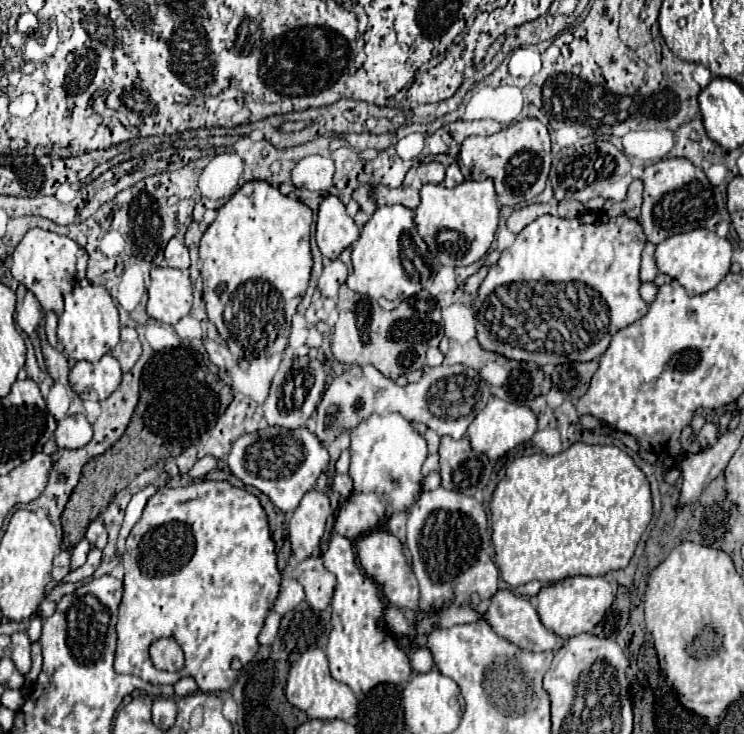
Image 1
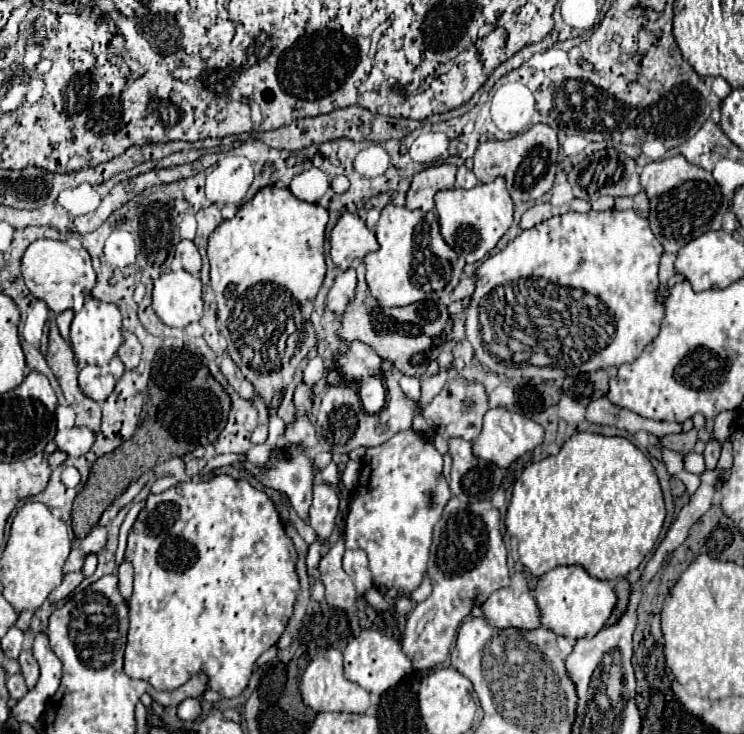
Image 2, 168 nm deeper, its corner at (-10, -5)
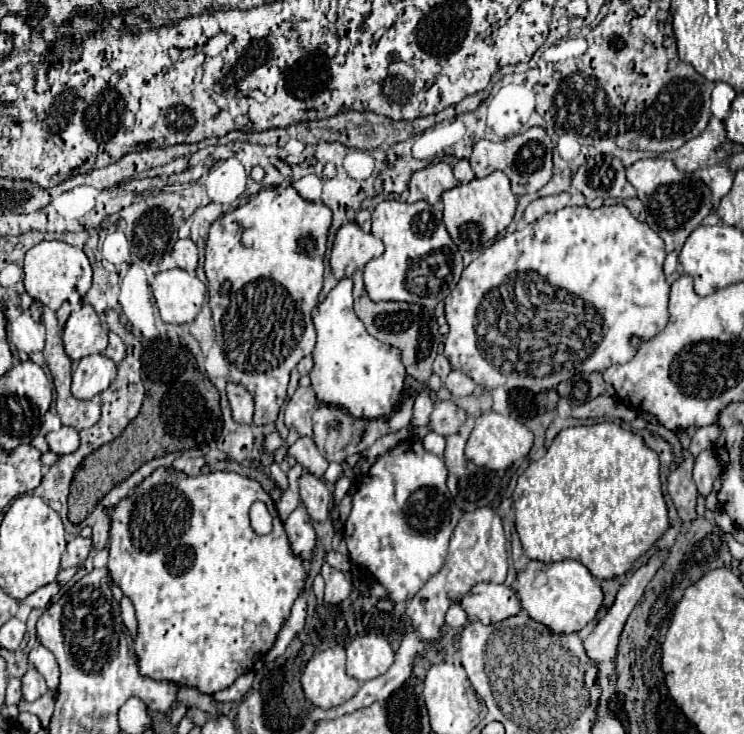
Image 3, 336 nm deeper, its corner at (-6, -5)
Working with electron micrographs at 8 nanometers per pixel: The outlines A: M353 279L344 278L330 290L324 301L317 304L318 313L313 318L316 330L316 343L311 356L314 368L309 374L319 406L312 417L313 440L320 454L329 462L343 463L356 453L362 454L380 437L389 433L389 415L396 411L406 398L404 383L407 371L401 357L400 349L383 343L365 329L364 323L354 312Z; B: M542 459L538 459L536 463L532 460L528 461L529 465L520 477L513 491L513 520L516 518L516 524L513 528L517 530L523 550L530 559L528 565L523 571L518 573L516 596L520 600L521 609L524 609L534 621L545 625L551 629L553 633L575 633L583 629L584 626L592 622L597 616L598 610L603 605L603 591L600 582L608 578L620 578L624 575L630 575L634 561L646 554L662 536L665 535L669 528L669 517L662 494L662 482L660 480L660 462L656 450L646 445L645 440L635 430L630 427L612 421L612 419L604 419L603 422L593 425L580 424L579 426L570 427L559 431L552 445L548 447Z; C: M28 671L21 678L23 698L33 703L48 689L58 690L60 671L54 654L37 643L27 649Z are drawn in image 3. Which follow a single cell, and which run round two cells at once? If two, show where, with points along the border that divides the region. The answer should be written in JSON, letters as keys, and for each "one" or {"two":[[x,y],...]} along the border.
{"A":{"two":[[319,404],[339,406],[357,418],[385,417],[387,419]]},"B":{"two":[[530,560],[536,559],[543,562],[565,559],[577,560],[599,582]]},"C":{"two":[[29,664],[37,670],[49,688]]}}

